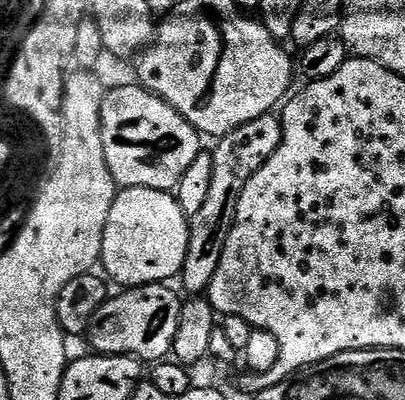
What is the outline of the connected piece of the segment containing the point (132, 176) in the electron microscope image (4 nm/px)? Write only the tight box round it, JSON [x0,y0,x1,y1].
[100,84,202,191]

